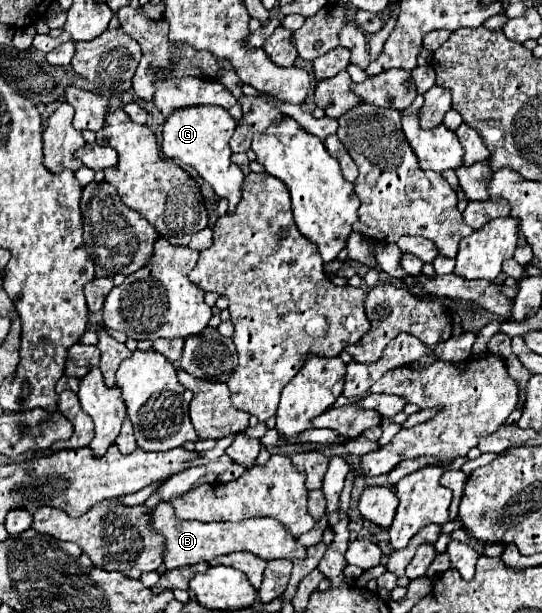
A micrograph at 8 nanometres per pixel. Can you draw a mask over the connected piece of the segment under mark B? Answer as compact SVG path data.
M161 501L153 511L153 527L165 535L165 567L177 569L183 565L195 565L199 561L211 561L219 555L229 555L235 551L247 551L261 559L305 559L307 549L293 537L283 523L277 519L247 519L239 523L199 523L199 521L181 521L175 517L171 503Z

